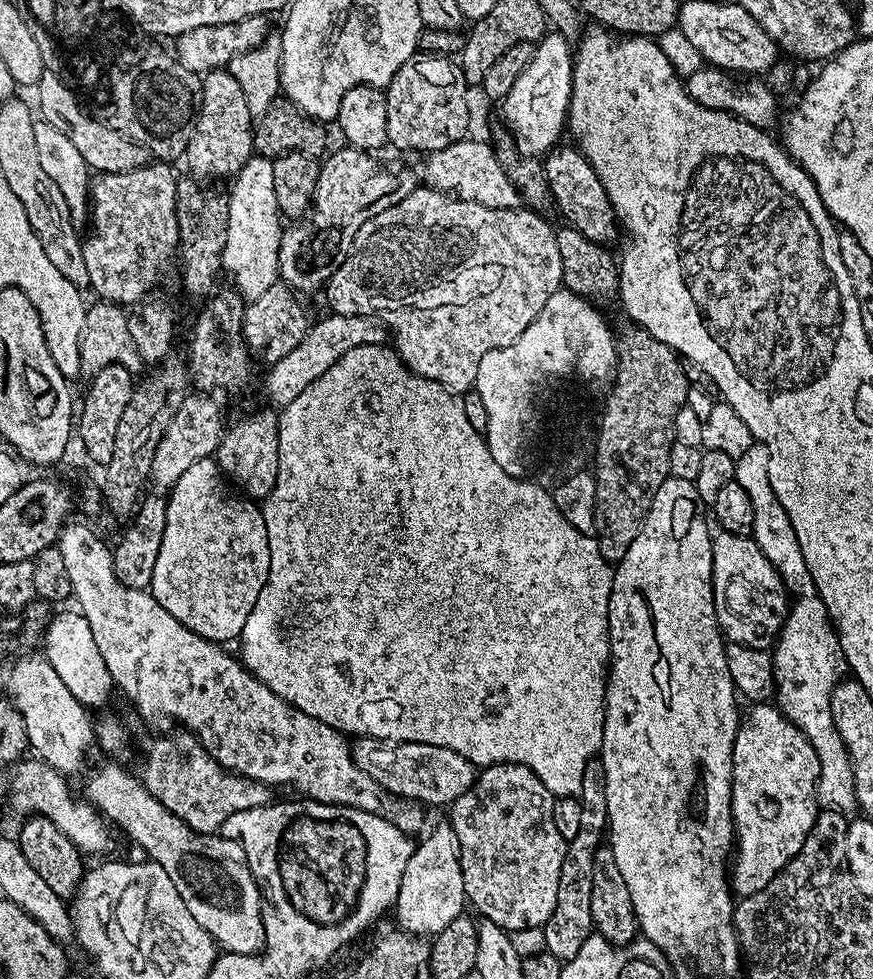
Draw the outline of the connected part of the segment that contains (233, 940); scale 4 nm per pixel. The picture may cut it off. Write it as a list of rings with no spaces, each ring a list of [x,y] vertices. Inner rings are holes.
[[[200,833],[196,840],[200,840],[200,844],[196,844],[196,848],[192,848],[194,853],[209,851],[212,856],[223,862],[224,868],[231,876],[231,883],[237,890],[238,900],[240,896],[240,904],[234,909],[233,906],[218,907],[196,900],[190,893],[188,885],[179,876],[176,876],[176,880],[172,881],[176,891],[181,895],[186,908],[190,910],[190,914],[194,915],[194,920],[210,934],[221,949],[232,953],[240,953],[243,956],[255,955],[254,946],[260,940],[260,923],[262,923],[262,920],[258,920],[261,912],[256,912],[256,908],[260,905],[261,898],[256,882],[252,877],[252,872],[245,862],[244,847],[238,840],[227,839],[219,833]],[[204,840],[212,840],[212,844],[204,844]]]

